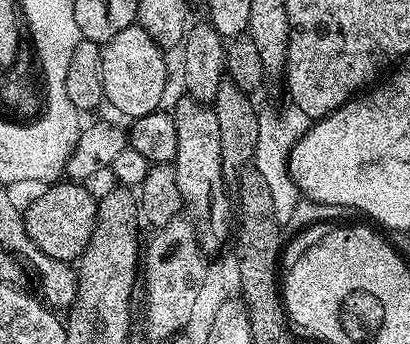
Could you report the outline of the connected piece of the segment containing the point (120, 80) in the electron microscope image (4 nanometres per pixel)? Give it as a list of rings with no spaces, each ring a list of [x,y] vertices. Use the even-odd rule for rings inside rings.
[[[137,25],[128,29],[120,29],[112,41],[101,44],[102,64],[100,65],[100,77],[104,81],[104,99],[111,103],[122,115],[127,115],[127,120],[133,121],[144,117],[148,113],[159,110],[163,106],[162,98],[166,95],[166,55],[167,52],[144,33],[144,29]]]

